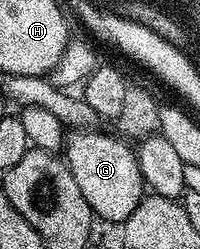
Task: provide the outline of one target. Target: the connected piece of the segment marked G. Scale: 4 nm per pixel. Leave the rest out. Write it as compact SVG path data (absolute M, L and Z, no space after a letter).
M70 131L63 142L63 156L94 217L101 219L102 216L115 226L121 226L146 195L147 185L139 170L136 151L128 148L120 135L108 136L97 131Z

